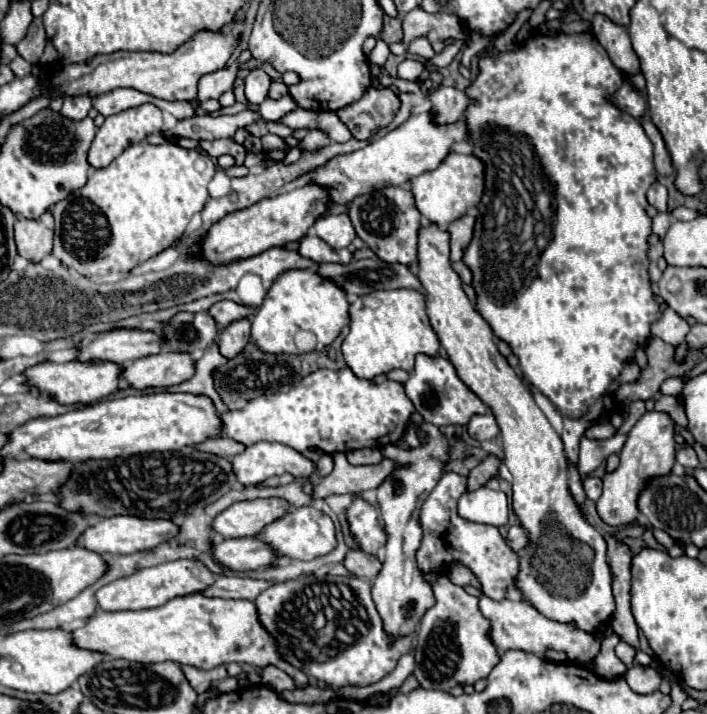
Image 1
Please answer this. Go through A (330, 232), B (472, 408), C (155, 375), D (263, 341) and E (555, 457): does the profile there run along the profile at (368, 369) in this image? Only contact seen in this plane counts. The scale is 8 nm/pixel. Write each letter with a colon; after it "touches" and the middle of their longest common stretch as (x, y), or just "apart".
A: apart
B: touches (422, 354)
C: apart
D: touches (349, 315)
E: touches (430, 321)

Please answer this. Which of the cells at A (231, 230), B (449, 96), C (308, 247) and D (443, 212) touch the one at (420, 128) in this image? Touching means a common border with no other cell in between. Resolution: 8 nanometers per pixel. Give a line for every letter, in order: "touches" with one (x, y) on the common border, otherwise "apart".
A: touches (324, 186)
B: touches (444, 123)
C: apart
D: touches (429, 170)

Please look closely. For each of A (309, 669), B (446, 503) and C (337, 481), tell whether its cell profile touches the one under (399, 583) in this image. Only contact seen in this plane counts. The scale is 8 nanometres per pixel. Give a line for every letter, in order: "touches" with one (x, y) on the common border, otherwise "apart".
A: touches (383, 623)
B: touches (421, 526)
C: touches (389, 474)

